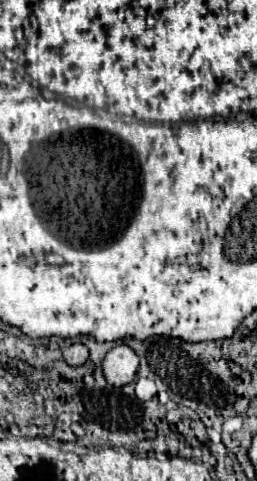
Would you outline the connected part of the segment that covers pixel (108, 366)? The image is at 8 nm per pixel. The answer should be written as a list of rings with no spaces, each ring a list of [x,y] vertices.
[[[118,343],[116,347],[112,347],[112,351],[108,351],[102,361],[104,377],[114,387],[124,387],[126,383],[130,383],[138,367],[138,355],[126,343]]]

